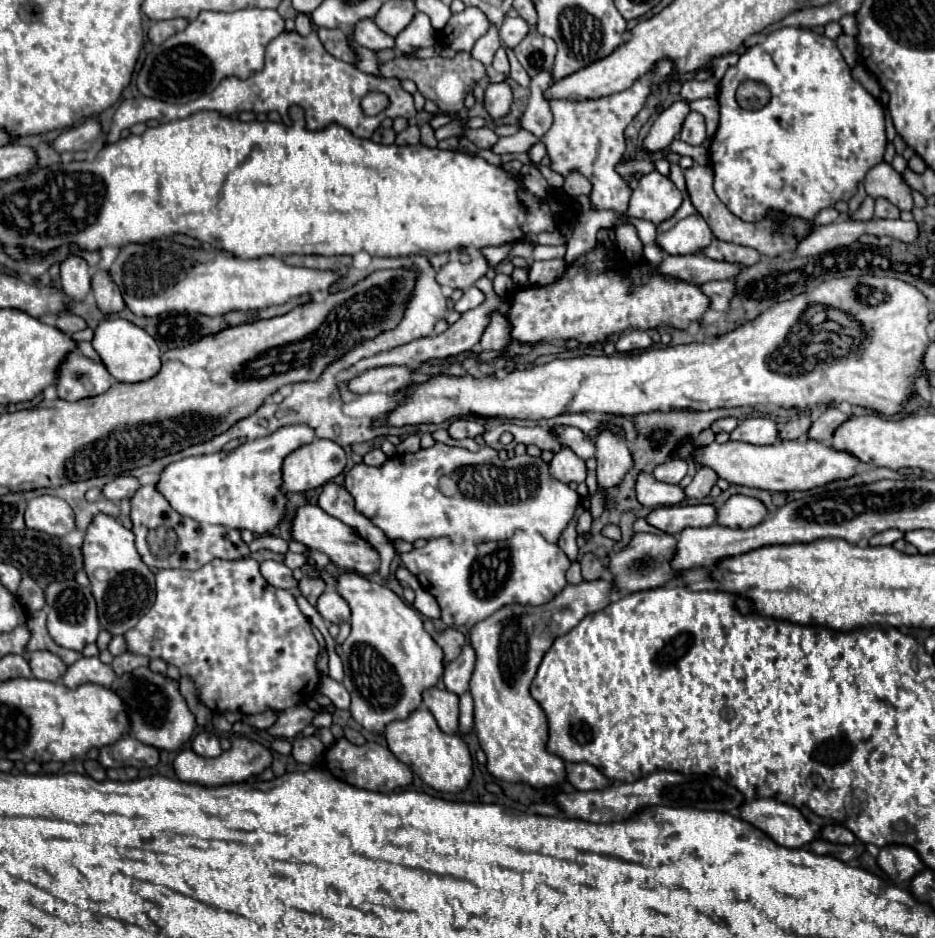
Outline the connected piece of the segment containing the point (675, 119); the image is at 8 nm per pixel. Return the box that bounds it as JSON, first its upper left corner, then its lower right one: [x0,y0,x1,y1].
[641,100,690,153]

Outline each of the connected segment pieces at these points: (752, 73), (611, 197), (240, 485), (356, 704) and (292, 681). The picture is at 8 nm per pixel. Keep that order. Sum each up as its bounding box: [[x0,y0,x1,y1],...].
[[709,27,887,223],[541,61,671,213],[155,425,315,535],[335,571,443,733],[125,557,319,715]]

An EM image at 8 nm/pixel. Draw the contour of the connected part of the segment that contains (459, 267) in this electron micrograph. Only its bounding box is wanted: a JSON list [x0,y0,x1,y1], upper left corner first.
[437,255,487,291]

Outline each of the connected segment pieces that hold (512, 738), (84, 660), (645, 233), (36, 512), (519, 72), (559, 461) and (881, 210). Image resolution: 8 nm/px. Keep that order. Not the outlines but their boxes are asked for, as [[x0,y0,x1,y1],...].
[[467,579,615,787],[63,657,115,689],[621,217,657,243],[25,495,75,537],[507,47,529,87],[549,447,587,483],[875,199,899,219]]

